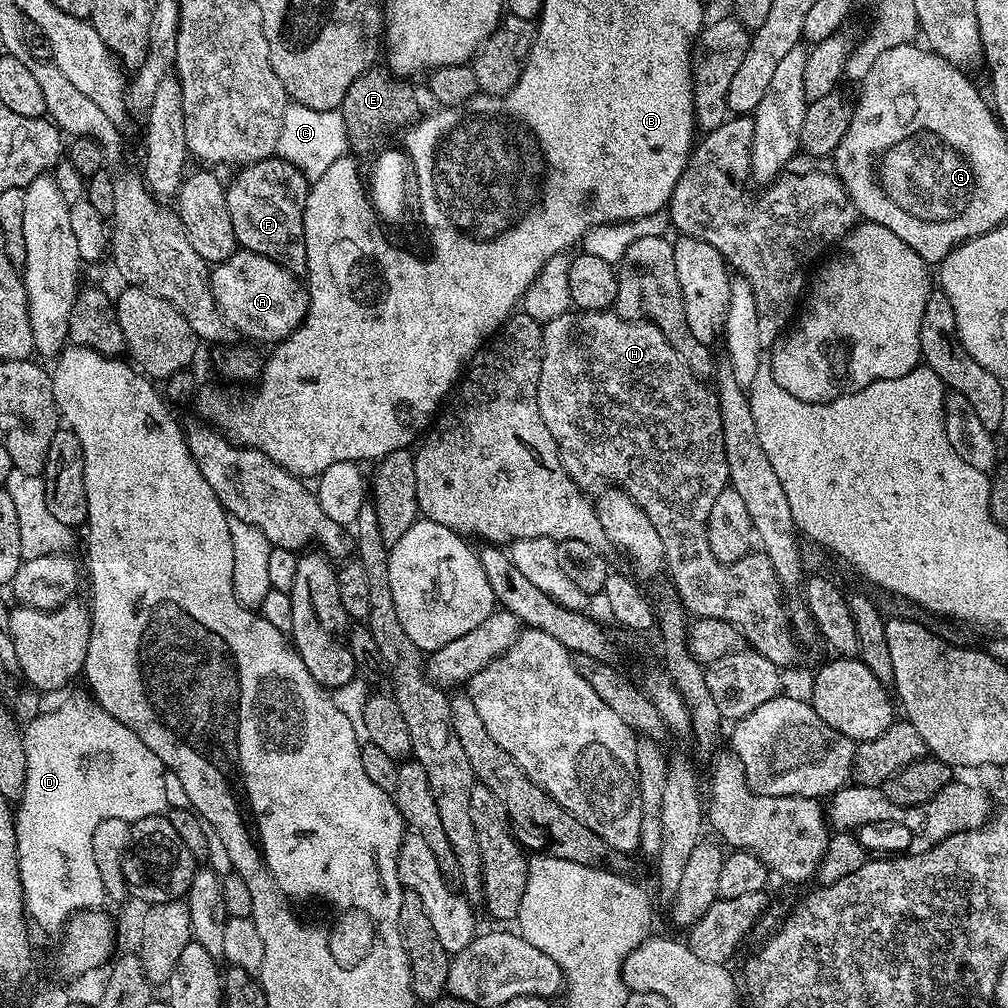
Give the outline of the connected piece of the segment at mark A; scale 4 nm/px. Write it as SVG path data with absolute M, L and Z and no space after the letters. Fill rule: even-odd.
M237 250L229 260L215 265L210 272L210 283L212 293L216 296L216 305L220 307L220 313L233 329L236 328L244 336L249 336L252 340L261 340L267 346L275 346L281 340L288 339L288 336L306 318L308 313L308 289L302 283L301 277L295 276L292 272L270 258L262 254Z

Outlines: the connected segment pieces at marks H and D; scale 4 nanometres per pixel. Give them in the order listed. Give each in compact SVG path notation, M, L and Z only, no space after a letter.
M607 310L601 312L587 312L587 311L571 311L566 314L562 314L558 318L554 318L549 324L544 325L544 353L542 354L542 370L540 371L540 377L538 378L538 410L542 414L542 422L546 422L546 430L550 430L550 434L554 434L556 439L556 449L560 452L560 461L562 466L566 470L566 474L570 474L572 481L577 484L581 490L589 490L595 484L600 484L603 480L609 480L607 483L609 485L615 486L625 492L631 500L636 503L641 510L646 514L646 518L650 518L650 522L654 522L654 530L658 530L658 538L662 538L662 546L664 547L664 563L666 565L667 575L672 575L672 584L676 587L676 597L679 603L682 605L685 613L691 614L693 617L699 618L714 618L714 619L724 619L728 623L732 623L733 626L740 631L741 635L744 637L745 641L750 645L751 651L762 654L766 658L770 658L770 662L774 662L776 667L784 670L787 669L786 666L791 662L796 656L796 644L798 645L797 637L794 635L793 629L790 627L790 616L786 611L786 604L784 608L784 600L780 595L782 595L782 589L780 586L780 579L778 574L774 574L774 566L770 566L770 558L762 550L753 550L747 552L742 558L738 558L738 562L733 564L724 564L718 558L714 558L714 554L710 550L710 538L708 537L708 519L710 518L710 506L714 506L714 498L718 498L718 494L722 494L722 490L729 487L728 482L728 467L726 466L726 446L724 445L724 434L722 432L722 414L720 413L720 400L716 396L715 391L711 387L708 388L703 379L693 374L690 370L690 366L686 361L680 357L678 350L674 350L674 346L670 346L670 342L662 334L662 330L658 330L658 326L654 326L652 321L645 318L642 320L624 320L622 317L616 315L615 311Z
M91 695L72 696L53 712L41 711L38 718L23 725L26 750L24 795L18 802L16 845L18 868L24 891L24 907L31 923L44 932L59 933L77 913L100 910L106 897L102 877L94 862L94 830L106 818L135 822L147 816L163 816L169 809L166 800L162 758L118 718L106 714Z

